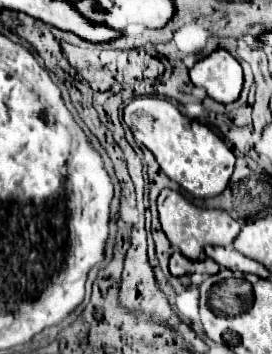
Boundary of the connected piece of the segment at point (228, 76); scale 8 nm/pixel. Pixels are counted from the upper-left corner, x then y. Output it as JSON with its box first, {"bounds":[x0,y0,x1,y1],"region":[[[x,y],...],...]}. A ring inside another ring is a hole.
{"bounds":[190,50,242,104],"region":[[[214,50],[194,64],[190,80],[194,86],[204,88],[212,100],[230,104],[238,100],[242,92],[242,66],[226,50]]]}

